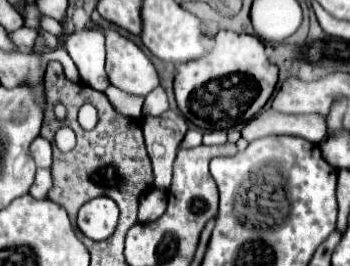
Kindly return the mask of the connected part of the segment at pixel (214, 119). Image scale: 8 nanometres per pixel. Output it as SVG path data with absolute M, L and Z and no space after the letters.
M219 31L215 35L215 47L195 61L181 63L177 67L177 75L173 81L179 111L185 115L185 119L189 119L193 125L201 129L231 129L237 123L247 123L269 101L275 85L277 67L267 59L263 43L255 35L233 31Z

